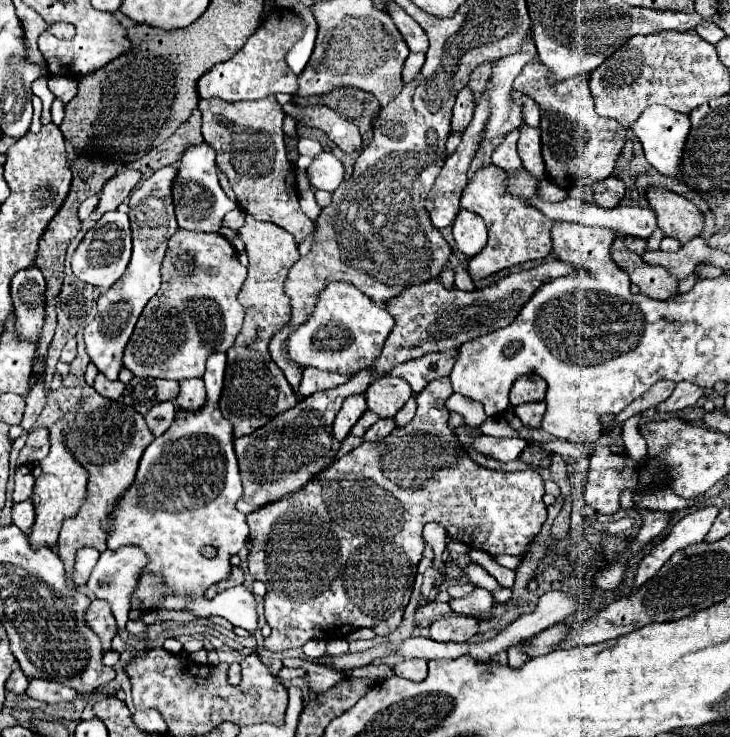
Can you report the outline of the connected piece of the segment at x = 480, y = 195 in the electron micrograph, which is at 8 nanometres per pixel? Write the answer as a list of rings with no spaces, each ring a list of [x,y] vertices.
[[[483,165],[475,171],[473,179],[465,185],[461,195],[461,207],[479,215],[489,231],[489,241],[481,253],[469,259],[469,275],[473,279],[483,279],[499,269],[507,269],[531,259],[545,259],[551,253],[551,225],[553,221],[545,217],[533,205],[513,197],[507,191],[507,173],[495,165]]]

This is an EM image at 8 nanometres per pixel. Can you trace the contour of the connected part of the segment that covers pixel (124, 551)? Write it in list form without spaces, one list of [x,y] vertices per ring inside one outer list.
[[[119,547],[117,551],[105,549],[87,581],[87,587],[95,593],[97,599],[105,599],[111,605],[113,613],[119,613],[119,629],[125,629],[125,623],[129,621],[129,611],[131,611],[131,597],[137,589],[137,583],[143,575],[145,565],[149,563],[147,555],[143,553],[141,547]]]

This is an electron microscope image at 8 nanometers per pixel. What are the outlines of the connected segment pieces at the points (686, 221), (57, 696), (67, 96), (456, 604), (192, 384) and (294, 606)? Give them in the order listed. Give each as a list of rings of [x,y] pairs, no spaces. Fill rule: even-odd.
[[[647,187],[645,199],[657,215],[659,229],[667,237],[687,243],[703,229],[703,215],[689,199],[667,191],[665,187]]]
[[[31,679],[25,693],[31,699],[45,701],[45,703],[73,701],[77,697],[77,693],[71,687],[65,687],[65,685],[59,685],[59,683],[53,683],[53,681],[45,681],[45,679]]]
[[[49,77],[49,91],[67,103],[77,95],[77,81],[73,77]]]
[[[475,589],[469,597],[451,599],[449,603],[451,603],[451,609],[461,615],[471,615],[471,617],[477,617],[483,621],[489,621],[493,617],[493,613],[491,613],[493,601],[491,601],[489,591],[485,591],[485,589]]]
[[[185,379],[181,381],[181,393],[177,397],[177,407],[185,411],[197,411],[205,403],[205,385],[203,379]]]
[[[449,377],[435,379],[433,383],[429,383],[429,387],[425,391],[421,391],[417,395],[417,415],[413,417],[411,423],[407,423],[403,429],[393,429],[391,435],[387,435],[383,441],[377,443],[361,443],[357,449],[353,449],[351,453],[347,453],[345,457],[337,459],[331,467],[327,467],[325,471],[321,471],[313,481],[309,481],[301,491],[283,497],[279,501],[273,501],[253,513],[247,515],[247,525],[249,525],[249,539],[251,539],[251,551],[249,551],[249,573],[255,579],[261,579],[267,585],[267,595],[265,595],[265,619],[269,623],[269,627],[273,629],[271,635],[265,639],[265,649],[269,651],[285,651],[285,649],[293,649],[293,647],[303,647],[307,641],[311,639],[323,639],[323,641],[331,641],[331,639],[341,639],[347,637],[347,631],[353,629],[361,629],[361,627],[369,627],[375,629],[375,633],[379,637],[385,637],[389,633],[393,633],[403,617],[403,611],[409,603],[411,597],[411,589],[413,589],[413,581],[415,581],[415,573],[417,573],[417,563],[423,557],[423,549],[425,549],[425,539],[421,537],[421,531],[425,527],[425,523],[429,521],[429,515],[437,515],[437,523],[443,525],[443,529],[447,531],[447,537],[451,541],[459,541],[465,543],[469,547],[481,549],[489,555],[523,555],[529,551],[535,535],[541,531],[545,519],[547,519],[547,507],[543,503],[543,479],[539,477],[539,473],[527,469],[527,471],[517,471],[517,473],[501,473],[501,471],[489,471],[479,467],[477,463],[473,463],[467,453],[463,451],[463,447],[457,441],[457,435],[453,433],[453,429],[447,425],[449,419],[449,409],[445,407],[445,399],[453,393]],[[449,515],[453,515],[453,523],[455,529],[449,527]]]

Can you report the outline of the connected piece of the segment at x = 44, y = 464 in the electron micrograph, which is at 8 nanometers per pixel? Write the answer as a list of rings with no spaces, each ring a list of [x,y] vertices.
[[[69,411],[63,419],[59,419],[49,431],[51,431],[51,453],[41,461],[41,475],[35,481],[33,487],[33,507],[35,507],[35,523],[29,533],[29,543],[31,547],[55,547],[59,529],[65,519],[71,519],[77,515],[79,507],[85,501],[85,485],[87,485],[87,471],[69,455],[69,449],[63,445],[63,425],[65,421],[73,419],[75,411]]]

